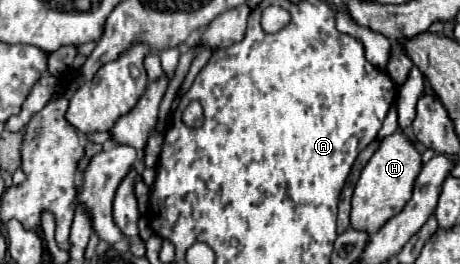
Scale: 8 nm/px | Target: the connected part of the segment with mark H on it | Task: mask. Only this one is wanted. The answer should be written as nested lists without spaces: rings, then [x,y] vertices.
[[[403,131],[385,137],[369,163],[363,167],[351,199],[351,227],[355,231],[377,233],[393,215],[397,215],[413,191],[413,183],[421,171],[421,153],[413,147]]]

